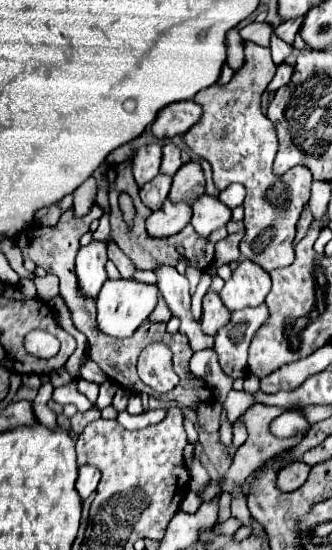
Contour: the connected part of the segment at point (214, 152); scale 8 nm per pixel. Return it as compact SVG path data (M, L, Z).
M252 41L244 43L244 55L244 65L234 73L230 83L206 87L194 97L194 101L202 105L204 113L200 121L184 133L184 143L212 165L214 185L220 191L230 183L242 183L246 187L246 235L240 243L240 253L244 259L250 259L262 269L272 271L294 261L294 227L302 207L310 199L312 173L302 165L290 169L282 177L272 173L272 161L276 155L276 131L272 121L260 111L260 95L272 81L276 65L270 57L270 49Z

